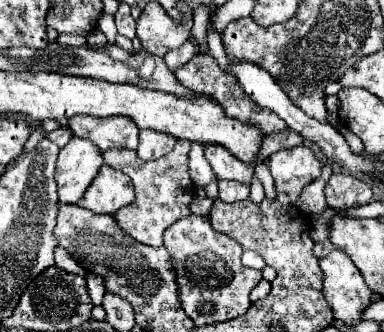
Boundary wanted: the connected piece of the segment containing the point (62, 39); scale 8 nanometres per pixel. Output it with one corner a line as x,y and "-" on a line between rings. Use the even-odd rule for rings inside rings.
62,34
58,37
56,43
62,46
84,46
86,38
78,36
78,34

